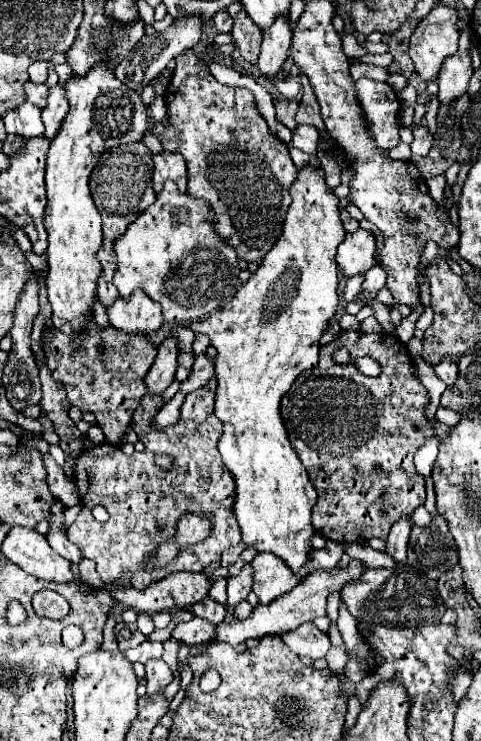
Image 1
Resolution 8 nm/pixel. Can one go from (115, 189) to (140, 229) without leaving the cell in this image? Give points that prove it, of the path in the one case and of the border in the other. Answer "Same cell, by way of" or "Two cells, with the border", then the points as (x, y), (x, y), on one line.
Two cells, with the border (119, 296), (119, 291), (113, 283), (114, 273), (116, 273), (117, 269), (114, 245), (124, 234), (124, 231), (150, 205), (154, 204), (157, 194)

